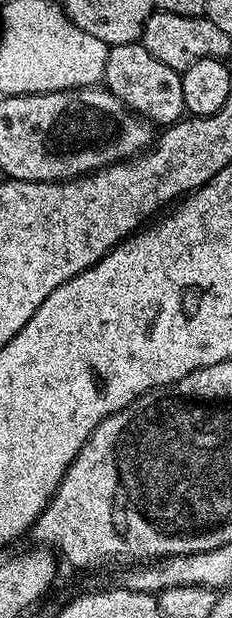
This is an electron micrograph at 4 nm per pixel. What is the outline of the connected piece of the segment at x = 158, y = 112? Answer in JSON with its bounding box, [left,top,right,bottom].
[102,43,185,125]

